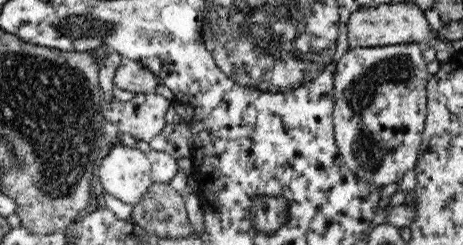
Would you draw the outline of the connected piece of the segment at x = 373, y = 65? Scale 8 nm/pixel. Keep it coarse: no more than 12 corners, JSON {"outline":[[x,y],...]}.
{"outline":[[420,44],[335,70],[334,138],[383,187],[416,167],[430,77]]}

